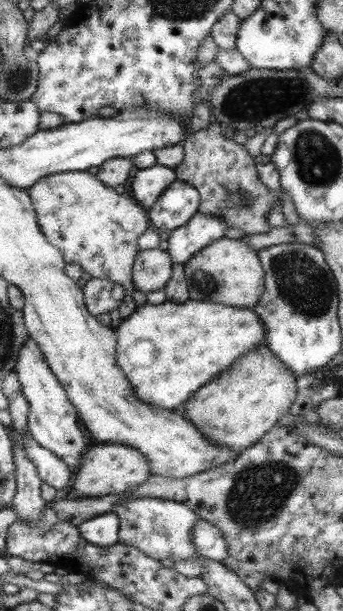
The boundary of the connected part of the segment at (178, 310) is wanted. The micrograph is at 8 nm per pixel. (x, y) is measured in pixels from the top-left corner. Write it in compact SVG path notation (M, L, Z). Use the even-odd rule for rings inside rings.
M192 299L184 304L168 301L158 306L140 306L116 332L116 358L132 383L137 399L168 410L184 405L240 357L266 342L265 322L257 309Z

